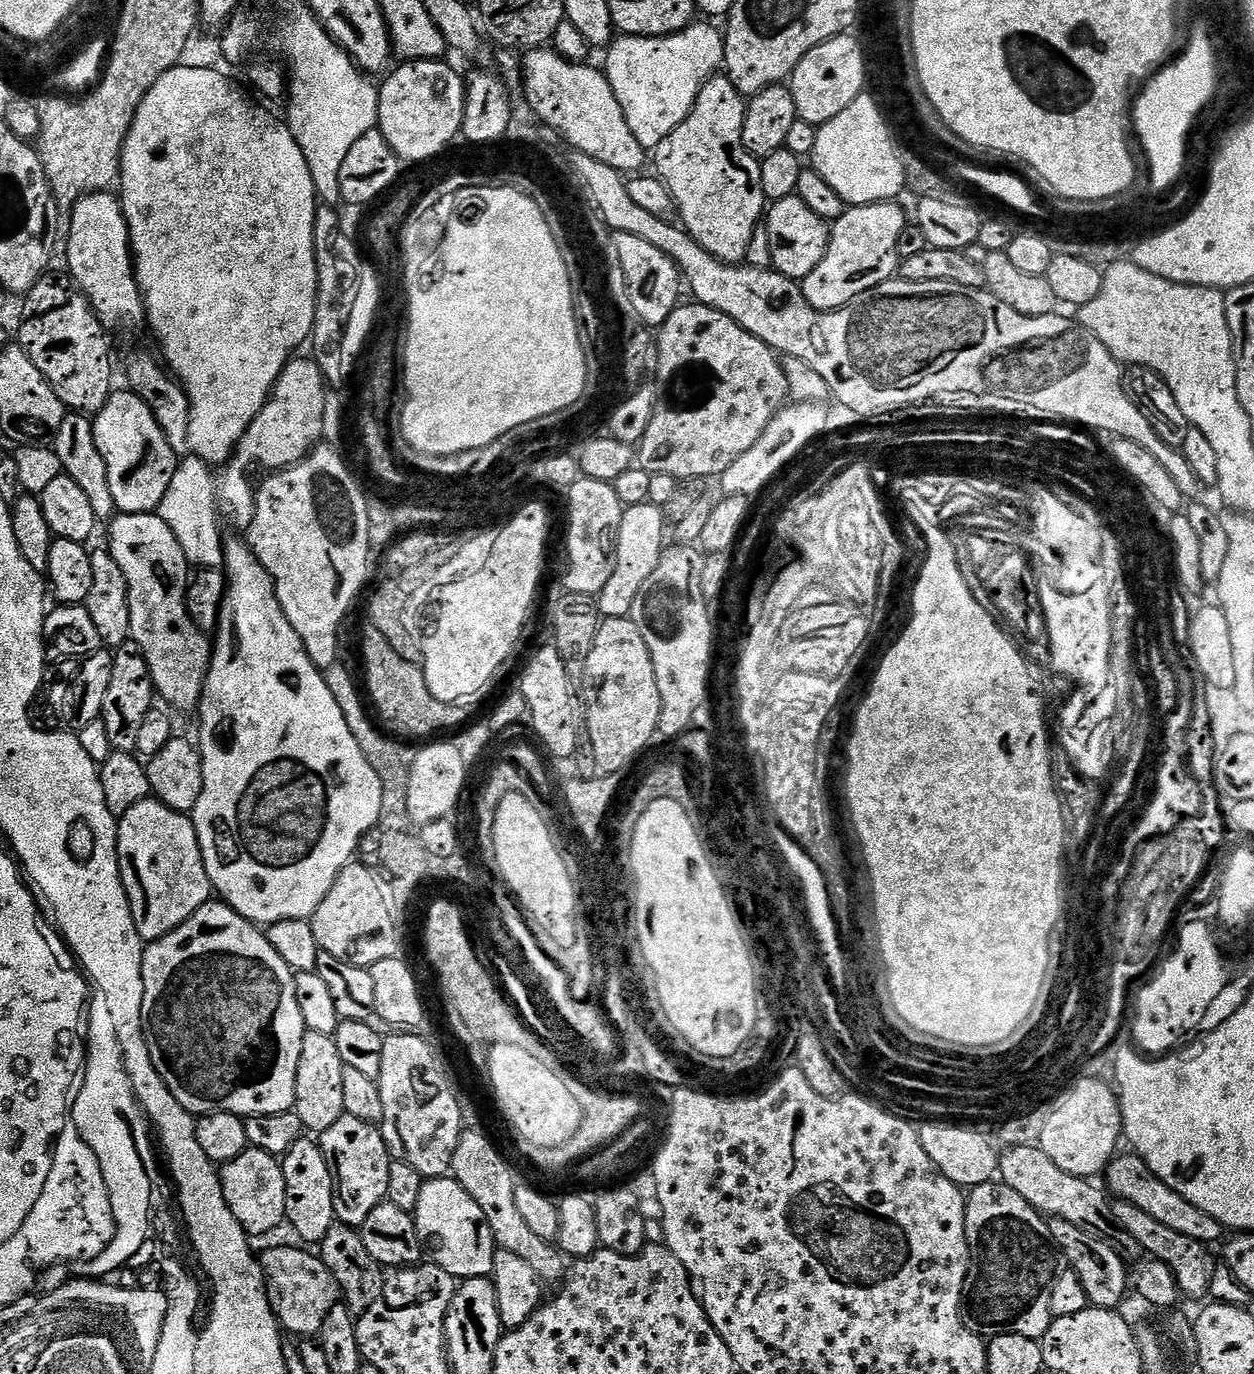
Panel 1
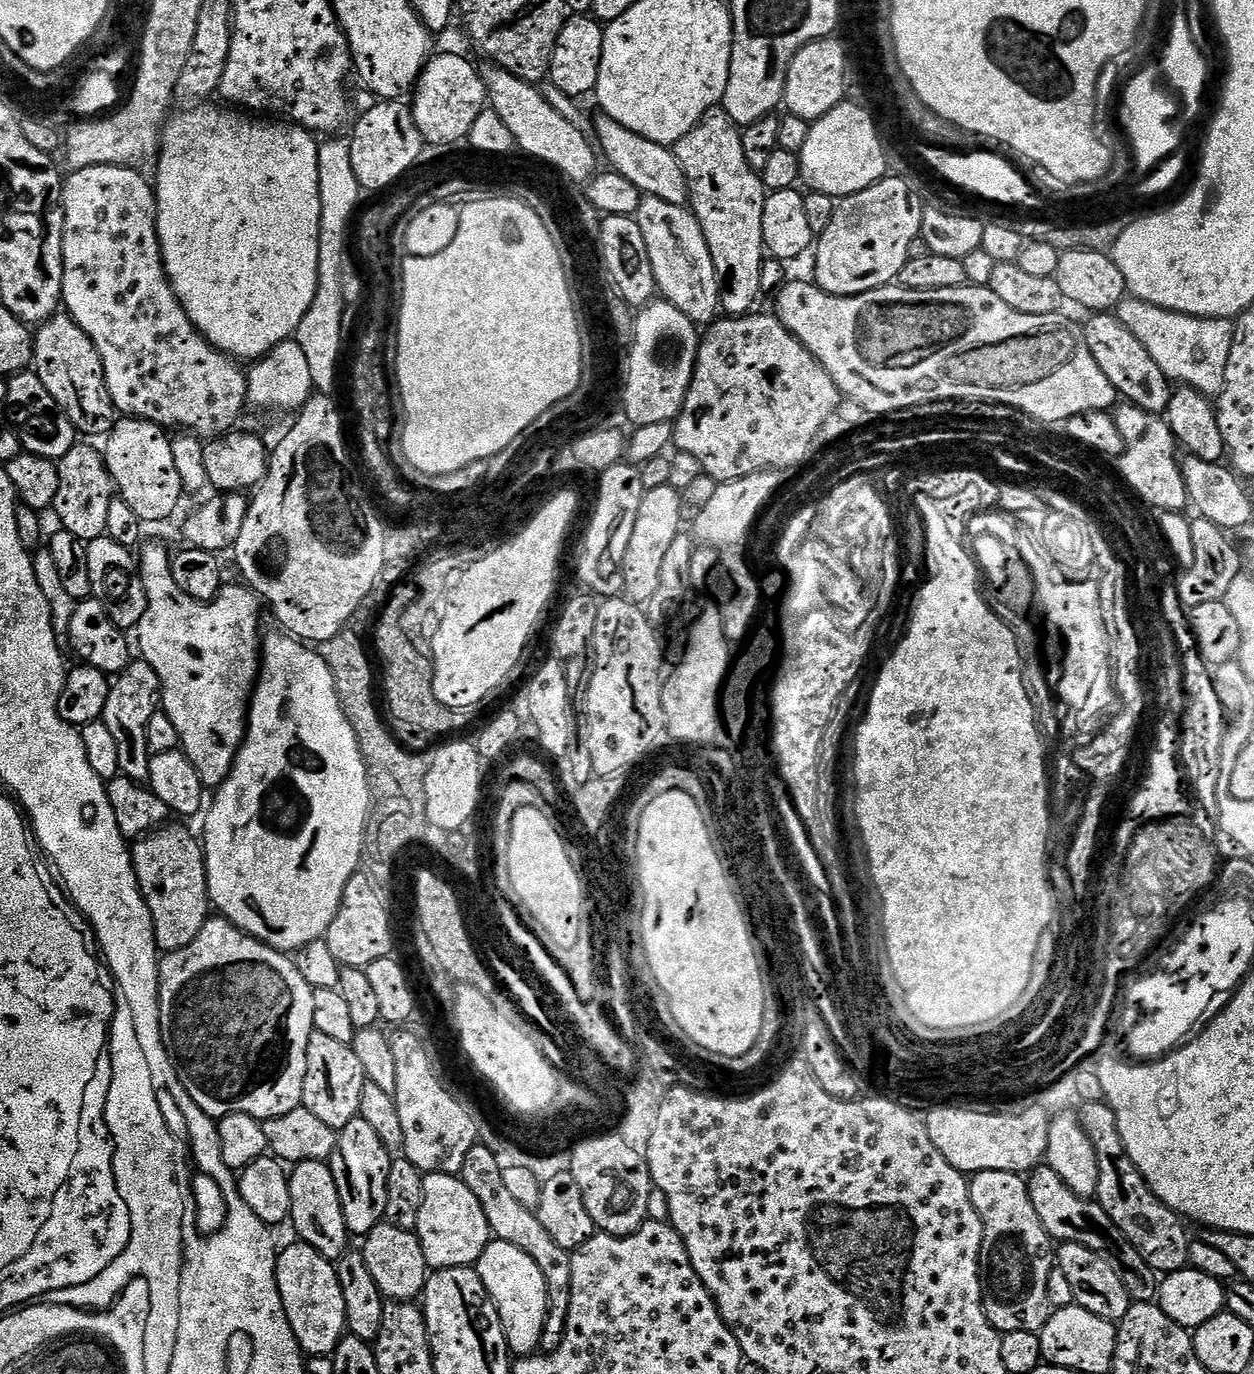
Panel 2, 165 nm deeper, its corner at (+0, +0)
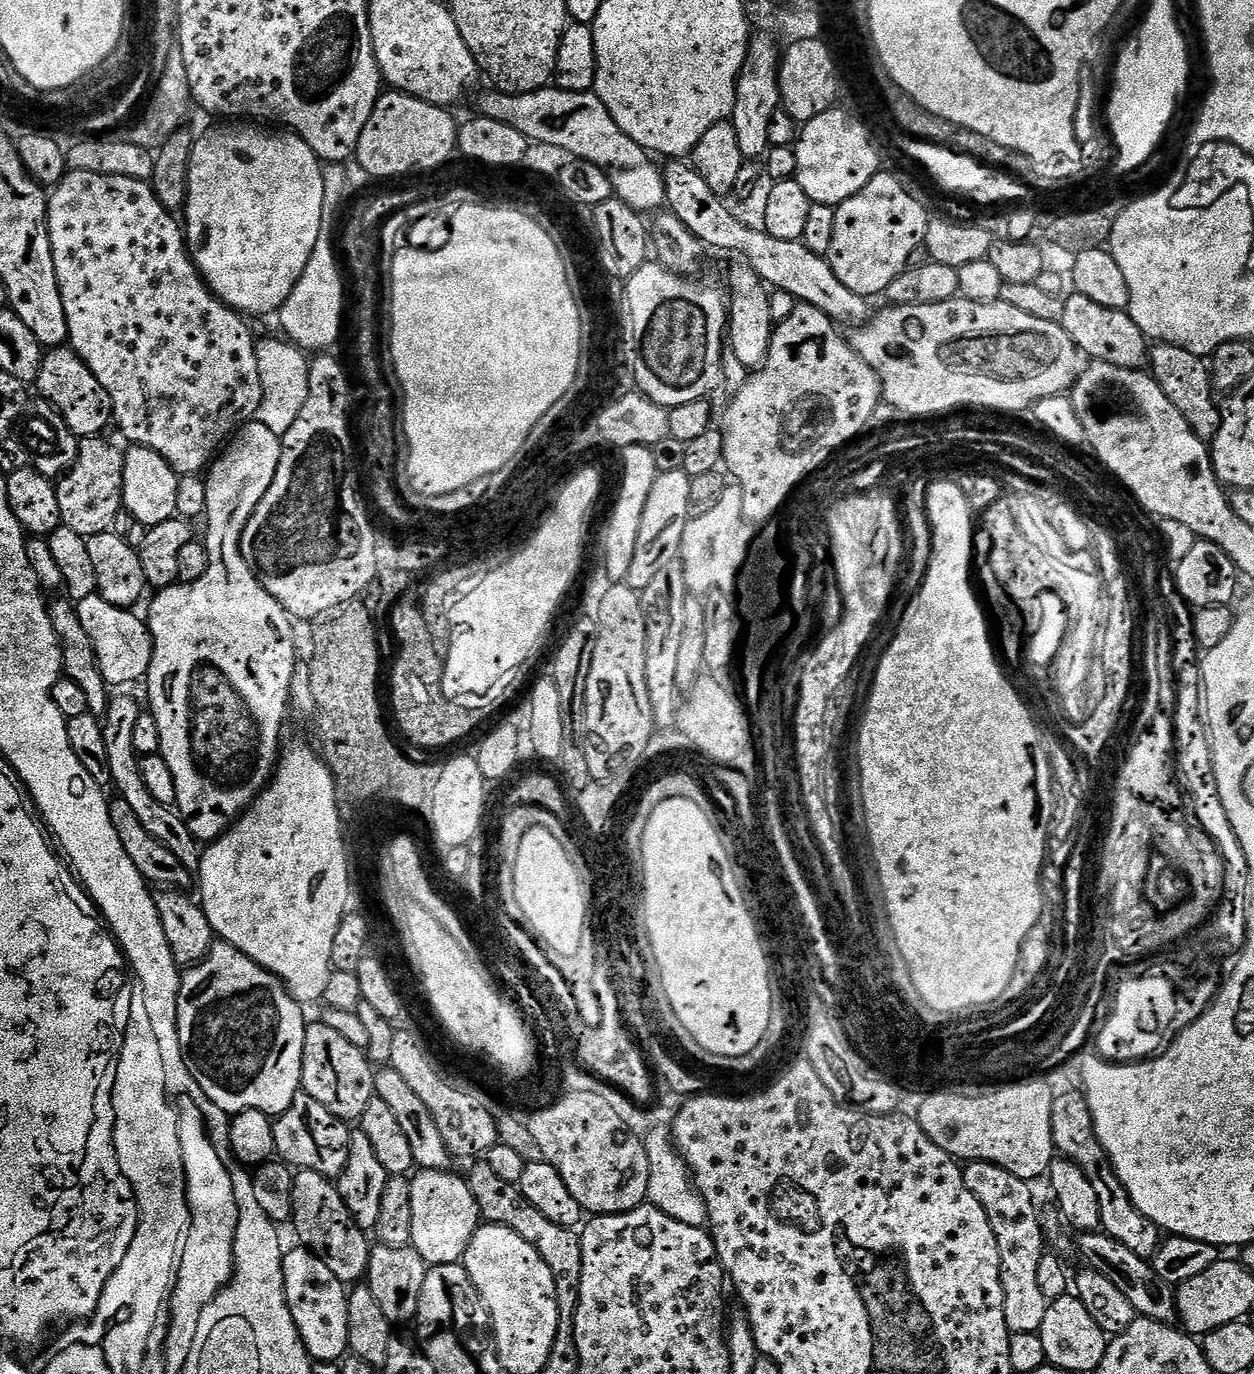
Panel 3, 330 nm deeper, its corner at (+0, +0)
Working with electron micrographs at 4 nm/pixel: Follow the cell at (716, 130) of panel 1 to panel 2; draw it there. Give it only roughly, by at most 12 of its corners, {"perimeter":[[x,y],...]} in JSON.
{"perimeter":[[711,108],[674,145],[720,307],[762,296],[766,189]]}

